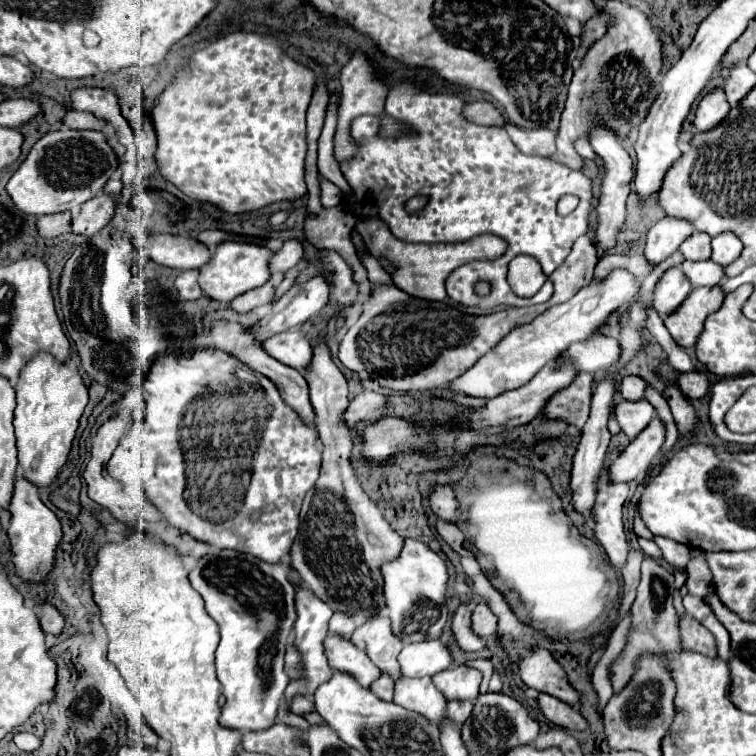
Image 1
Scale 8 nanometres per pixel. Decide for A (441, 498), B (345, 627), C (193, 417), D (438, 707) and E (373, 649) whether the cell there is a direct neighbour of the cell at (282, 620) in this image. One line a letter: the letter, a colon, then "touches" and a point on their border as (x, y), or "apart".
A: apart
B: apart
C: touches (245, 553)
D: apart
E: apart

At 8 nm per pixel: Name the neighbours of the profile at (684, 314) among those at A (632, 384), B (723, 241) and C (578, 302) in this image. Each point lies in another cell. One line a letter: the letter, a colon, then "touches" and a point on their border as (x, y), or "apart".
A: apart
B: apart
C: apart

